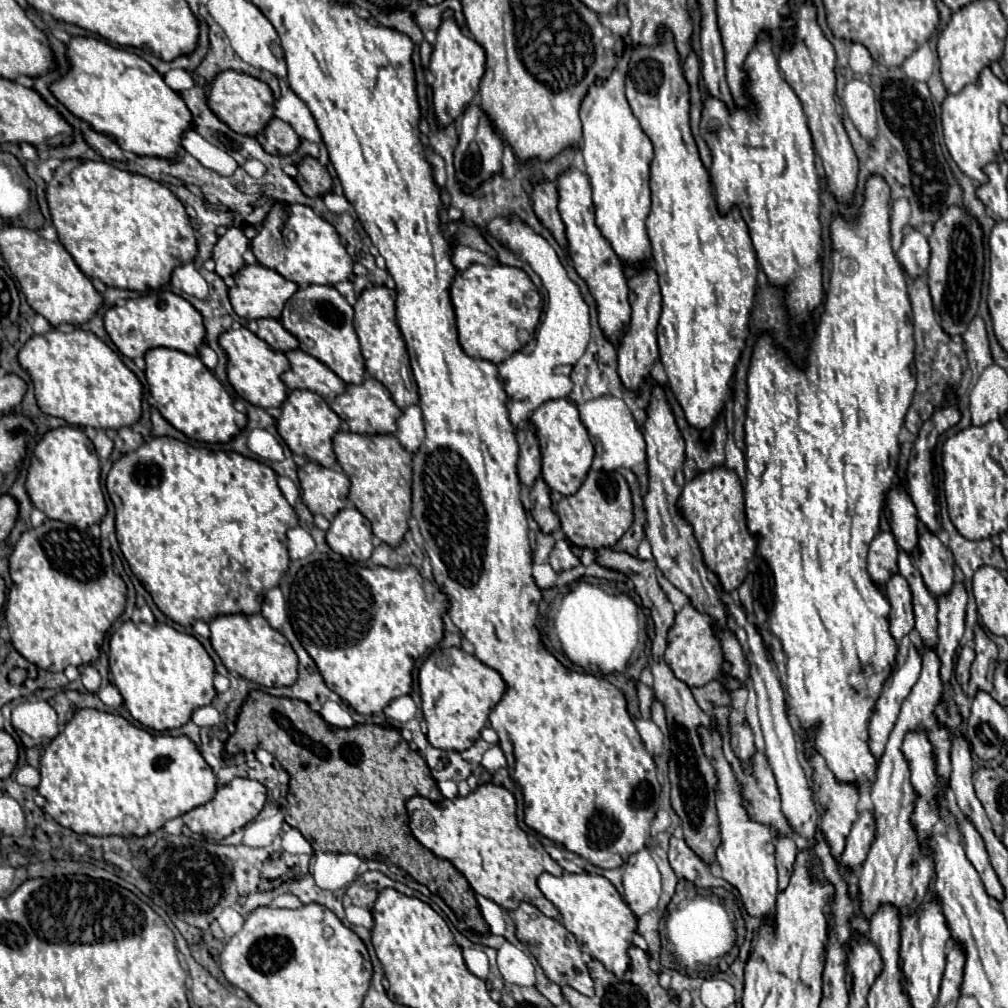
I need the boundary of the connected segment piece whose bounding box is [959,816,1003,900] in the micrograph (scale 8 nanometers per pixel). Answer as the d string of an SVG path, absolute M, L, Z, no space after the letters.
M967 816L961 818L959 830L961 830L961 836L963 836L965 854L967 854L969 862L973 864L973 868L977 870L977 874L981 876L987 894L997 898L997 900L1003 900L1003 886L999 884L999 878L997 878L997 874L995 874L995 870L989 862L989 856L987 856L981 834L975 830L975 826L971 824L971 820Z

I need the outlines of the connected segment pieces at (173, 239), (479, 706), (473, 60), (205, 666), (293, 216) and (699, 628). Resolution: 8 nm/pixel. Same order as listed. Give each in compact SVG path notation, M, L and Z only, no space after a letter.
M65 160L53 174L53 180L47 184L47 202L49 202L49 210L51 210L51 218L53 218L53 226L59 232L59 240L61 244L67 248L67 252L75 258L77 266L89 276L89 278L97 278L107 286L115 286L115 288L123 288L123 290L135 290L135 292L147 292L147 290L159 290L163 286L167 286L171 282L171 272L177 266L189 264L195 260L197 256L197 238L195 238L195 230L191 226L191 220L185 212L185 206L181 204L181 200L163 184L153 182L145 176L139 174L131 174L125 170L119 170L107 162L91 162L91 160Z
M461 648L443 650L441 666L437 654L439 652L433 652L419 668L419 688L423 700L421 710L429 728L427 740L435 748L463 752L471 748L477 738L481 738L481 730L487 724L489 712L505 694L507 684L497 670L485 666L481 660L463 652Z
M445 10L441 16L441 24L437 28L437 42L431 52L429 70L435 76L433 82L435 116L439 126L447 126L459 116L459 112L463 112L463 104L467 104L467 100L473 100L485 72L485 50L473 38L461 32L461 28L455 22L453 10Z
M129 620L113 632L109 646L113 684L119 688L131 716L151 730L181 728L191 720L193 710L209 706L217 696L213 686L215 664L203 644L191 634L177 632L159 622L145 624Z
M291 204L283 206L289 218L279 220L281 208L275 208L277 216L267 218L259 234L251 240L251 252L257 256L261 266L279 272L283 278L297 284L327 284L345 282L353 278L353 258L347 254L337 230L321 216L317 216L309 206Z
M691 604L683 606L683 610L675 616L675 624L669 632L669 646L667 646L665 656L667 656L667 662L671 664L675 676L679 676L679 680L687 682L691 688L717 680L721 674L729 672L729 668L731 668L731 664L723 658L721 640L713 628L713 618L699 612Z

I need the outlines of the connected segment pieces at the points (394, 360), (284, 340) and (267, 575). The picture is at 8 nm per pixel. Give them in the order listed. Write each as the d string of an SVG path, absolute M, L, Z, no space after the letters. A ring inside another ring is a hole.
M371 286L363 290L363 294L357 298L353 306L355 308L353 326L361 342L361 354L367 364L367 374L379 380L391 392L395 404L401 410L405 410L407 406L419 402L419 394L417 394L417 384L409 368L409 354L405 348L405 340L395 320L395 296L397 292L389 290L387 286ZM401 372L405 372L405 378Z
M265 318L265 320L259 320L257 322L259 330L257 330L257 336L261 340L265 340L269 346L273 346L275 350L281 350L281 352L289 352L289 350L297 350L299 348L299 340L287 332L279 320L273 320L273 318Z
M161 436L161 438L153 438L151 442L145 442L143 446L139 446L133 452L123 454L121 460L117 460L113 464L113 468L109 472L109 482L115 484L115 492L123 502L123 514L127 518L127 526L115 526L121 552L127 558L133 574L139 578L139 582L145 586L145 590L153 596L157 608L167 618L171 618L173 622L177 622L181 626L191 626L197 620L211 622L213 618L225 616L225 614L257 614L257 612L261 612L265 594L271 588L279 586L279 580L287 572L287 566L289 566L285 534L289 528L295 528L299 524L293 506L285 500L285 496L281 494L281 490L277 486L277 474L273 472L273 468L269 468L267 464L257 462L253 458L241 456L237 452L225 452L225 450L215 452L211 448L197 448L197 446L185 444L181 440Z

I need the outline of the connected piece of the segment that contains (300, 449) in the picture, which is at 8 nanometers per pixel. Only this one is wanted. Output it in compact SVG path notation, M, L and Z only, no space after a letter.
M309 390L289 392L289 398L281 408L281 418L277 420L277 430L293 454L305 456L307 460L327 468L335 466L337 462L333 452L333 436L341 430L341 426L343 426L343 420L329 408L325 398Z

